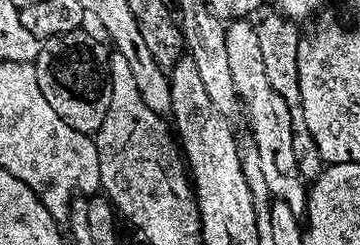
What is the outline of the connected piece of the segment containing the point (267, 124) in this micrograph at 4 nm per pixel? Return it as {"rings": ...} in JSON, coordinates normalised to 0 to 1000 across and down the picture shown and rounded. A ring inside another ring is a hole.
{"rings":[[[653,82],[628,110],[631,196],[636,229],[636,273],[647,302],[647,343],[656,347],[656,376],[664,388],[672,429],[681,437],[681,473],[697,494],[694,576],[714,604],[714,641],[725,649],[725,702],[736,714],[736,751],[747,751],[747,784],[772,820],[803,833],[822,878],[839,878],[853,849],[856,763],[831,702],[831,653],[814,620],[814,539],[803,490],[803,441],[758,355],[747,343],[747,310],[736,310],[736,261],[725,261],[725,196],[714,184],[714,118],[694,106],[694,86]]]}

